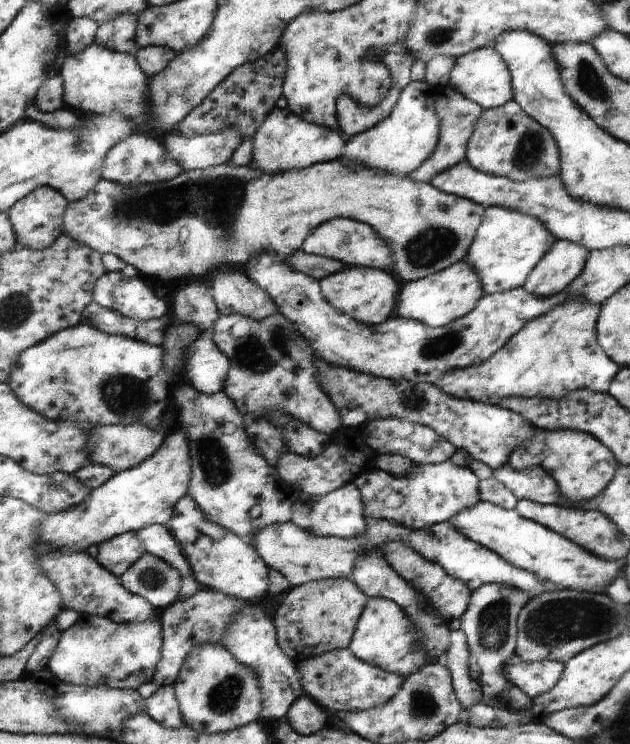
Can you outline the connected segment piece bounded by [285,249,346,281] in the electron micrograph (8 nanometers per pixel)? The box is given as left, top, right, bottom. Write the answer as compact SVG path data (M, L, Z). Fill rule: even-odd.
M301 249L285 260L291 263L291 267L296 269L296 272L305 273L318 281L322 280L324 276L340 272L342 268L346 267L343 262L320 255L308 254Z

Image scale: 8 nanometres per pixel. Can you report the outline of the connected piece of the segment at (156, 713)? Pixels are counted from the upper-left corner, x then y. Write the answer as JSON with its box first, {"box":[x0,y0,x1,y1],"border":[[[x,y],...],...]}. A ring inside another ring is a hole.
{"box":[146,686,185,728],"border":[[[161,686],[147,698],[146,713],[152,720],[158,721],[167,728],[182,728],[185,726],[183,713],[178,708],[175,688],[173,686]]]}

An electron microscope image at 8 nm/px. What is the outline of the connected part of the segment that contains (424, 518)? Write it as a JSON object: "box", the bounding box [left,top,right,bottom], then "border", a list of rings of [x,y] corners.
{"box":[352,461,482,529],"border":[[[447,461],[431,465],[419,464],[408,468],[406,476],[392,476],[370,466],[352,482],[362,493],[366,515],[372,519],[386,519],[406,528],[421,529],[451,520],[464,508],[474,507],[482,499],[479,483],[482,482],[469,466],[457,466]]]}

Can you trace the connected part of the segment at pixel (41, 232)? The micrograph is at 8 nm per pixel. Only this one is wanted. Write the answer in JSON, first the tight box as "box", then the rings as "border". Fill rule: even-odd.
{"box":[7,186,70,250],"border":[[[49,186],[36,188],[30,195],[19,200],[7,214],[14,225],[16,240],[22,248],[46,250],[63,234],[63,218],[70,202],[56,189]]]}

